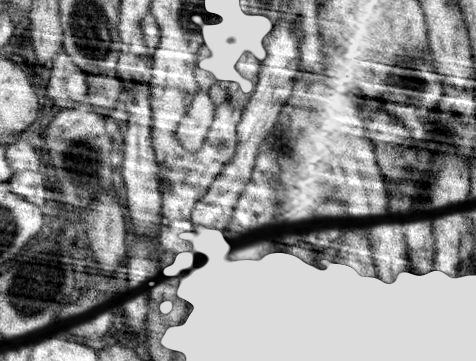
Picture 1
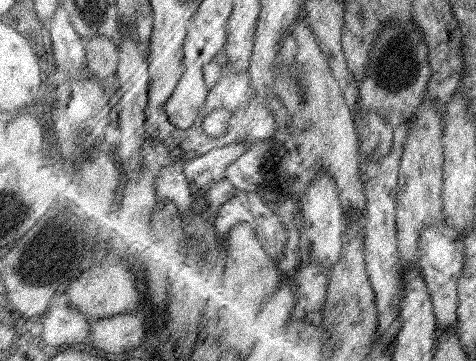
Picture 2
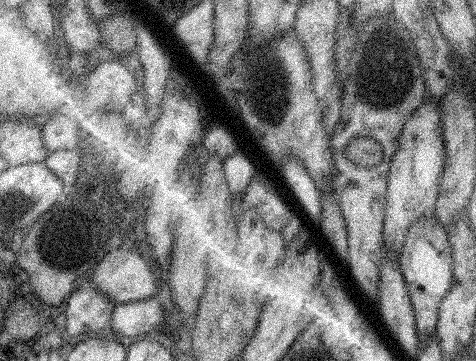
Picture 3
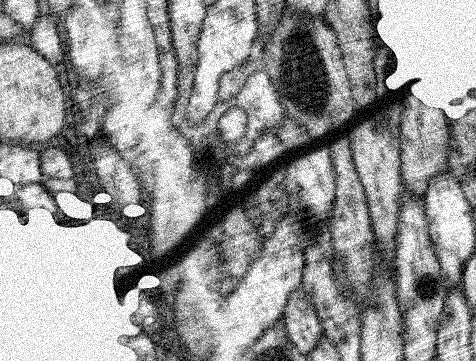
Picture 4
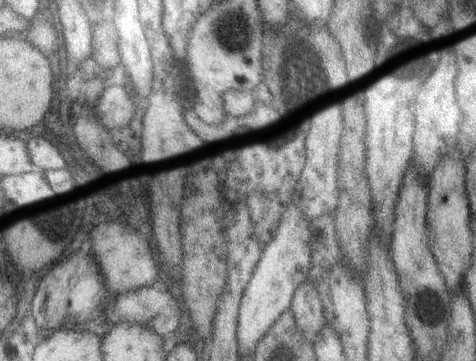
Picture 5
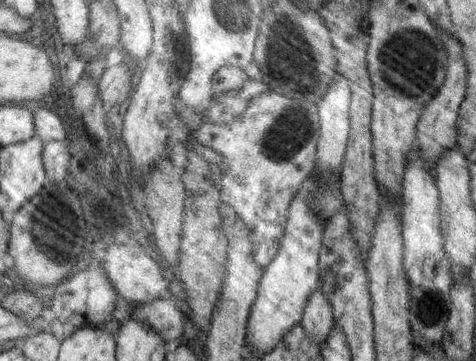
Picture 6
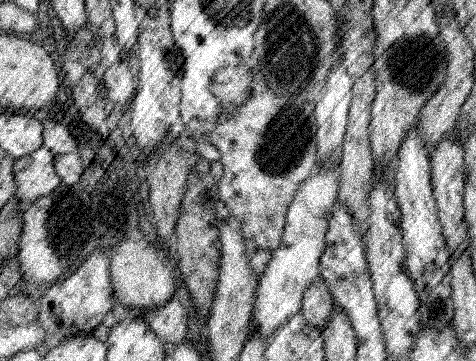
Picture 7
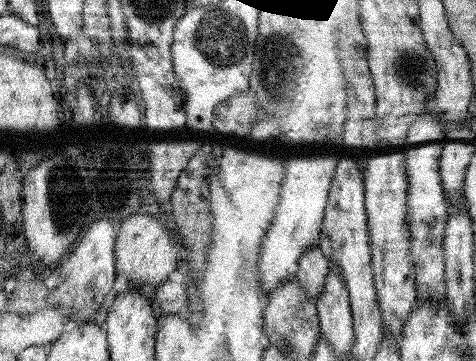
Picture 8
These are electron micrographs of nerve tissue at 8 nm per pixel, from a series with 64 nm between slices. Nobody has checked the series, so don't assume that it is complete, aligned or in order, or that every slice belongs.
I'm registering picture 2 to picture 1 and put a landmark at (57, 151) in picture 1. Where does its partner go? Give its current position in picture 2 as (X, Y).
(56, 129)

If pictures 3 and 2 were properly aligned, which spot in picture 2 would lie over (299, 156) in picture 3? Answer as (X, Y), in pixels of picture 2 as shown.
(326, 143)

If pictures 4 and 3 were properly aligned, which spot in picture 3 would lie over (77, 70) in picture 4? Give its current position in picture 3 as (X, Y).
(72, 34)

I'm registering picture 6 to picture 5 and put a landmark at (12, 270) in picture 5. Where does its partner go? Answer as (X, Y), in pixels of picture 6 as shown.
(25, 288)

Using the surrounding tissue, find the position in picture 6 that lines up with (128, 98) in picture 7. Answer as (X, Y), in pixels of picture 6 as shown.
(128, 92)

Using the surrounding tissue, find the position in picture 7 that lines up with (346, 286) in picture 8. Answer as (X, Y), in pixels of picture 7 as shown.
(350, 307)

